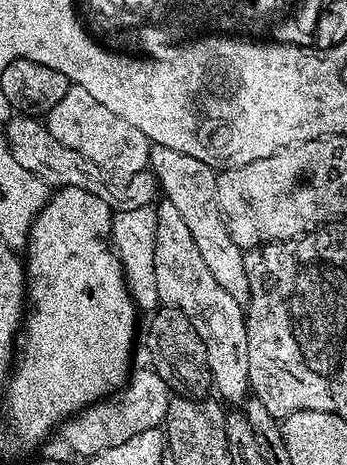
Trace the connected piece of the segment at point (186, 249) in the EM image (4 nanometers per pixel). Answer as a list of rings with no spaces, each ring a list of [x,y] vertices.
[[[167,200],[160,204],[156,206],[155,231],[155,287],[159,287],[159,302],[162,306],[183,311],[183,315],[191,319],[191,327],[195,327],[199,339],[203,339],[203,347],[207,347],[207,363],[211,367],[216,396],[230,406],[240,406],[251,393],[242,302],[231,299],[231,295],[219,287],[203,255],[199,255],[199,247],[195,247],[195,239],[178,209]]]

